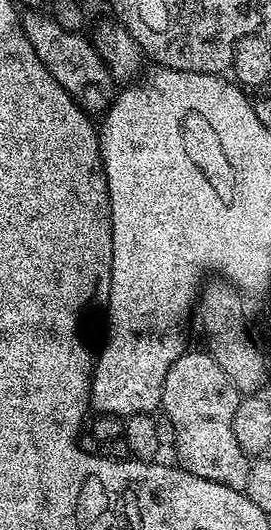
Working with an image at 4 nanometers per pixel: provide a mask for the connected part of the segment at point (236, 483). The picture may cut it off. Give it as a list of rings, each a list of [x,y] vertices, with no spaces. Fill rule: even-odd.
[[[207,352],[182,354],[176,360],[176,364],[168,368],[168,376],[164,376],[162,381],[162,409],[167,412],[167,420],[174,429],[173,449],[178,450],[177,465],[192,472],[195,478],[203,478],[215,486],[227,486],[236,492],[245,491],[251,463],[240,444],[236,444],[236,434],[232,432],[232,420],[236,416],[239,401],[239,390]]]

